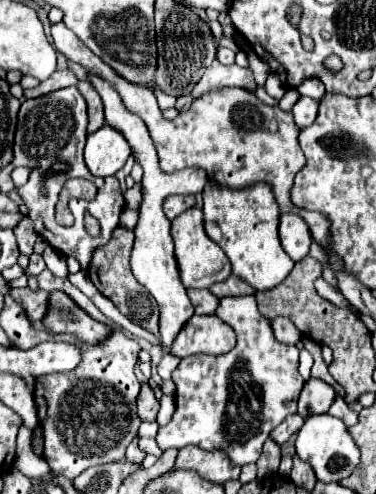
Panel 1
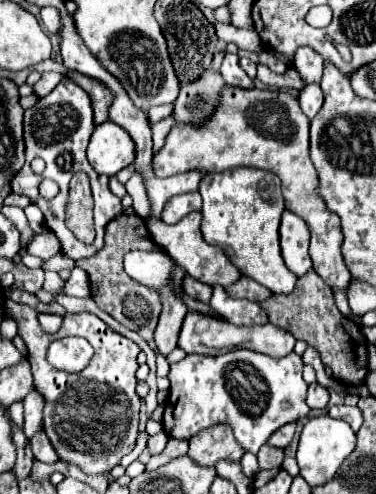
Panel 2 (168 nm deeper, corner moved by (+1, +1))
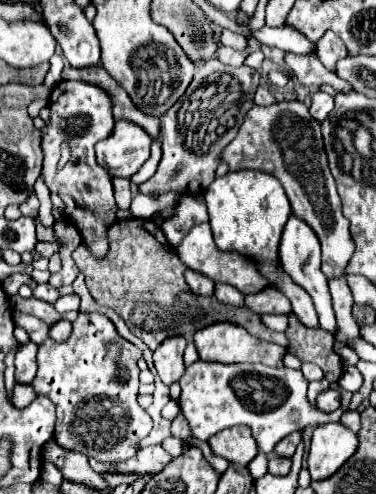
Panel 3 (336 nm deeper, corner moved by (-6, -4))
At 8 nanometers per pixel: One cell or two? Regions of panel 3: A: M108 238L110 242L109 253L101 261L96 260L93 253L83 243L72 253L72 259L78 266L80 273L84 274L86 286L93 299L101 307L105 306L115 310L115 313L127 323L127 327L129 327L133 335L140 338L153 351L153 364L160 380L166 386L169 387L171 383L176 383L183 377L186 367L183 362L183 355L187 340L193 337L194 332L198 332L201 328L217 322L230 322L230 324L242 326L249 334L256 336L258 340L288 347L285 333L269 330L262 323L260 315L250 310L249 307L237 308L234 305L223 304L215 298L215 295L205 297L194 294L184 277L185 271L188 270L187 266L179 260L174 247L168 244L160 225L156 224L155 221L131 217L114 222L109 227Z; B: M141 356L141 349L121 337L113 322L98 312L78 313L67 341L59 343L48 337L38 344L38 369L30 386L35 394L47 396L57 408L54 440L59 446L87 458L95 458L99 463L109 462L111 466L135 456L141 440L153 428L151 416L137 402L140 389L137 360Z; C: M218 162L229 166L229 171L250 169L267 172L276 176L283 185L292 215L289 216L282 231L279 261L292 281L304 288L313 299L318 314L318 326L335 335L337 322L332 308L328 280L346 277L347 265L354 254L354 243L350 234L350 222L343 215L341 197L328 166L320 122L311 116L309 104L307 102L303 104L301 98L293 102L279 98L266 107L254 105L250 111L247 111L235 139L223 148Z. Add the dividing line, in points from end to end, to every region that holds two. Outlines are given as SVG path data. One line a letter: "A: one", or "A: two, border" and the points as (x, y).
A: two, border (188, 338), (182, 334), (168, 336), (154, 351)
B: one
C: two, border (292, 215), (294, 214), (302, 219), (317, 237), (321, 254), (320, 269), (328, 279)

